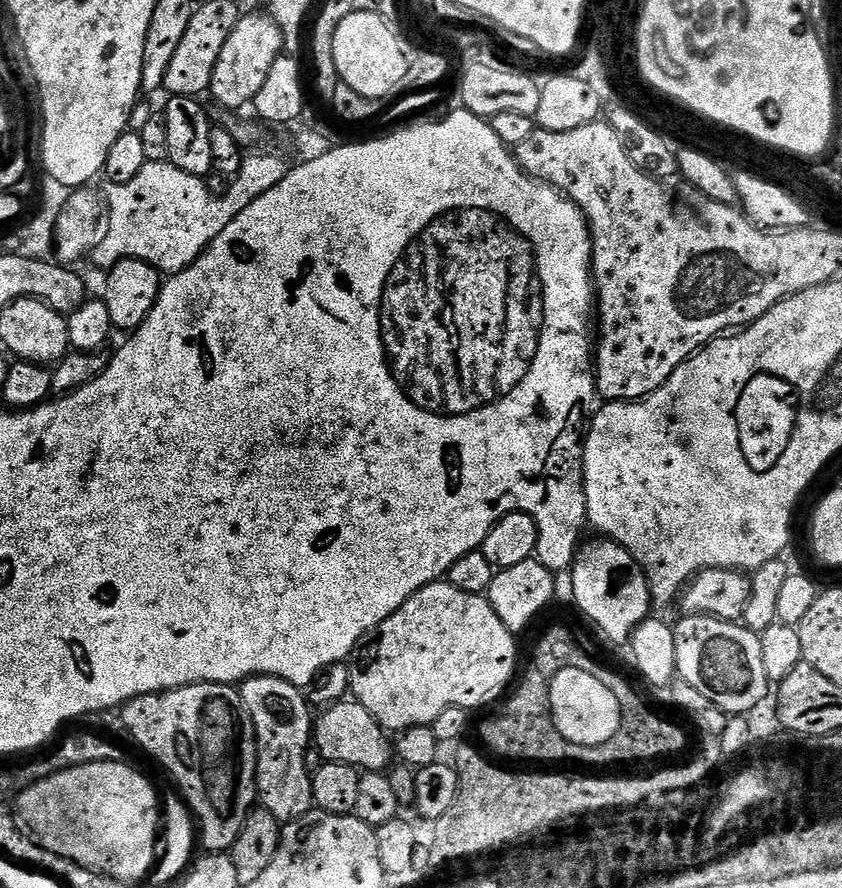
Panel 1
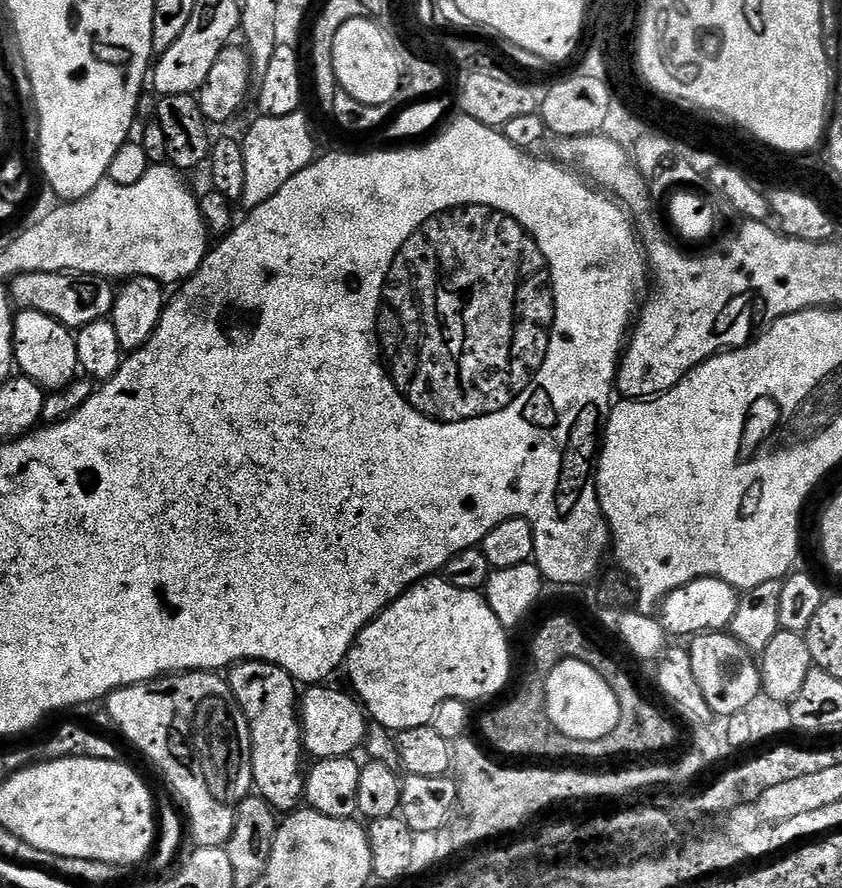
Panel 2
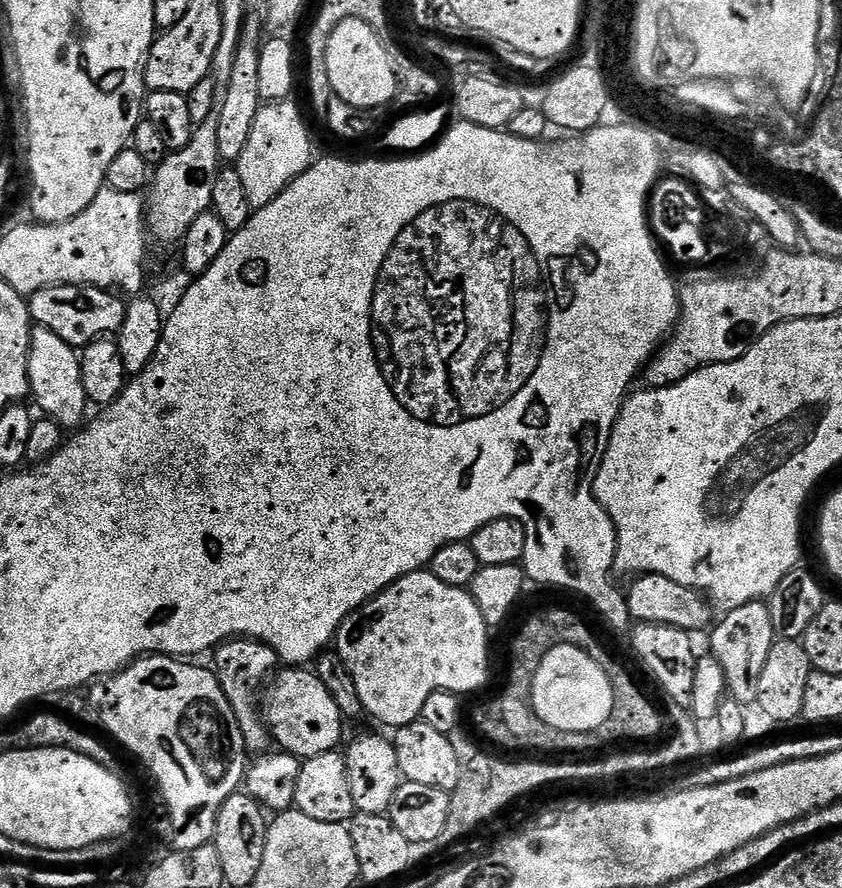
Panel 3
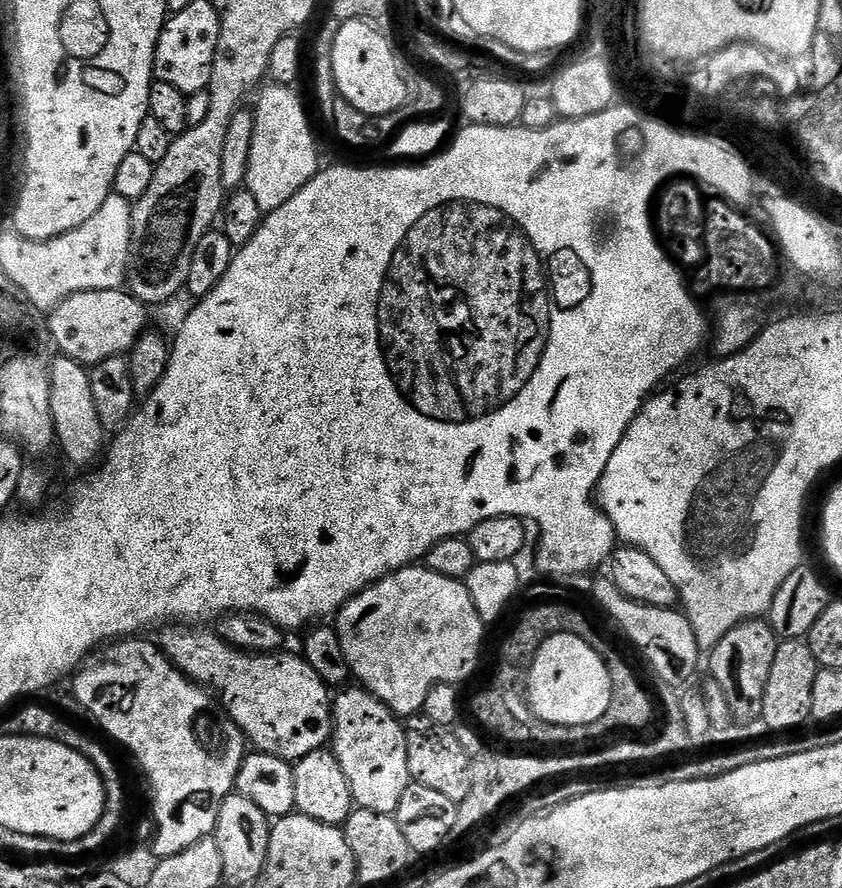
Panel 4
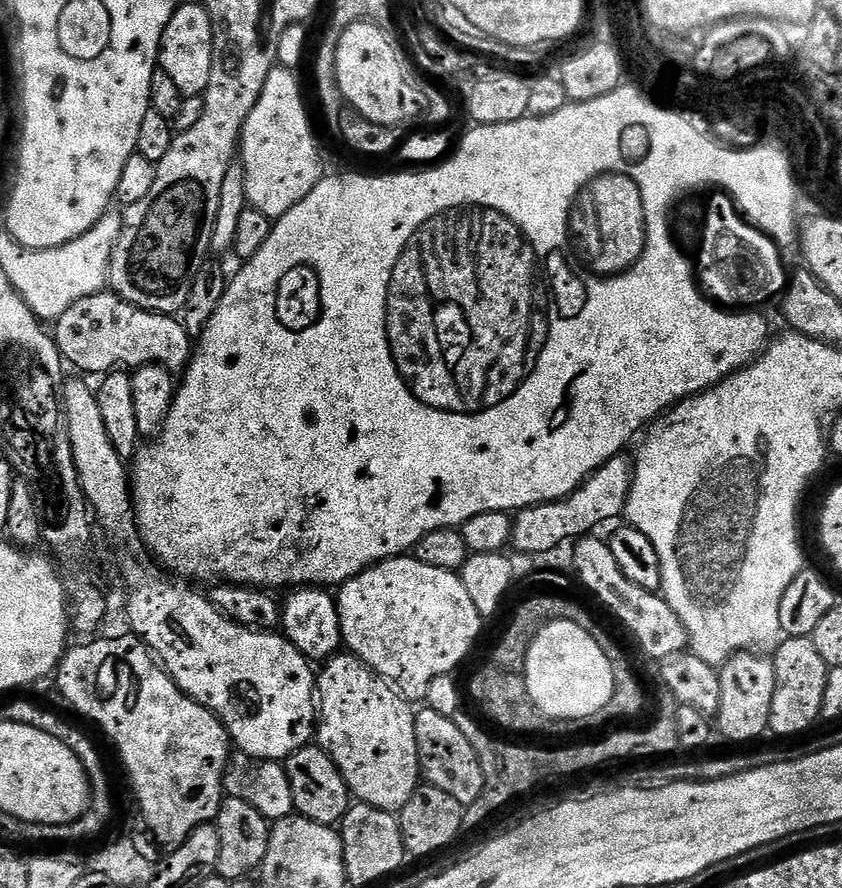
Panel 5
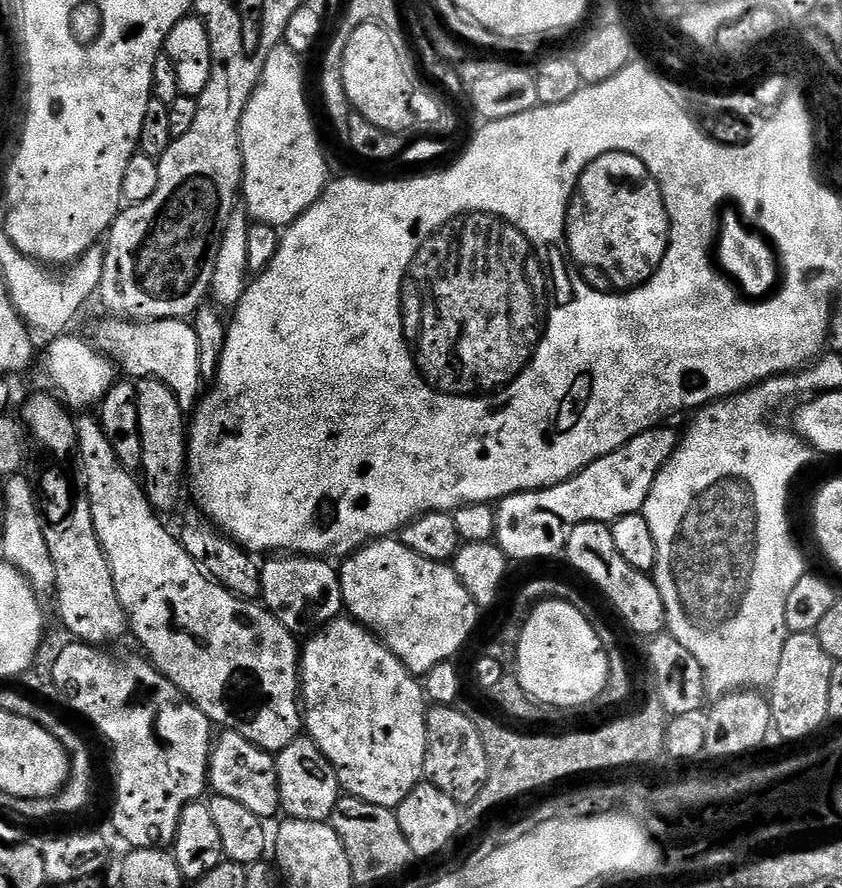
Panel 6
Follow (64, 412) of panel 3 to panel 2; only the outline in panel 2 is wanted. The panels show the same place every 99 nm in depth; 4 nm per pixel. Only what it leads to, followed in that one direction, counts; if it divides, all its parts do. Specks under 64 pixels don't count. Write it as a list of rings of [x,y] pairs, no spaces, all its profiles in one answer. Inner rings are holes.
[[[20,310],[14,316],[14,364],[23,375],[36,380],[46,390],[63,390],[77,379],[80,359],[75,335],[64,324],[59,324],[41,312]]]

